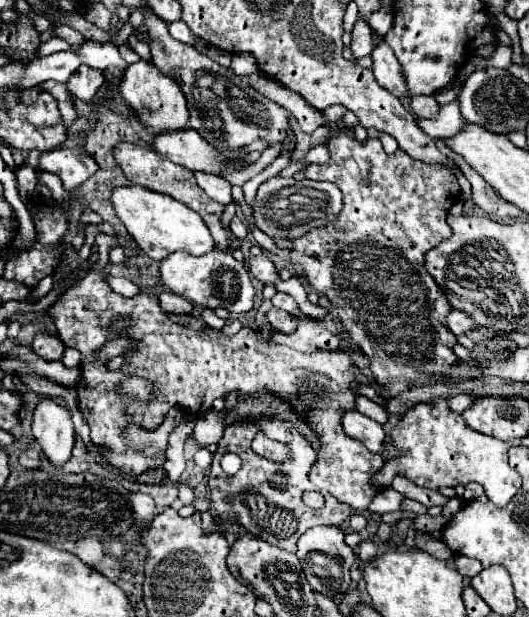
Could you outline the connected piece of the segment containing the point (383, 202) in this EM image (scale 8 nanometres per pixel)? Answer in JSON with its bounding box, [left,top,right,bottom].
[292,131,460,397]

